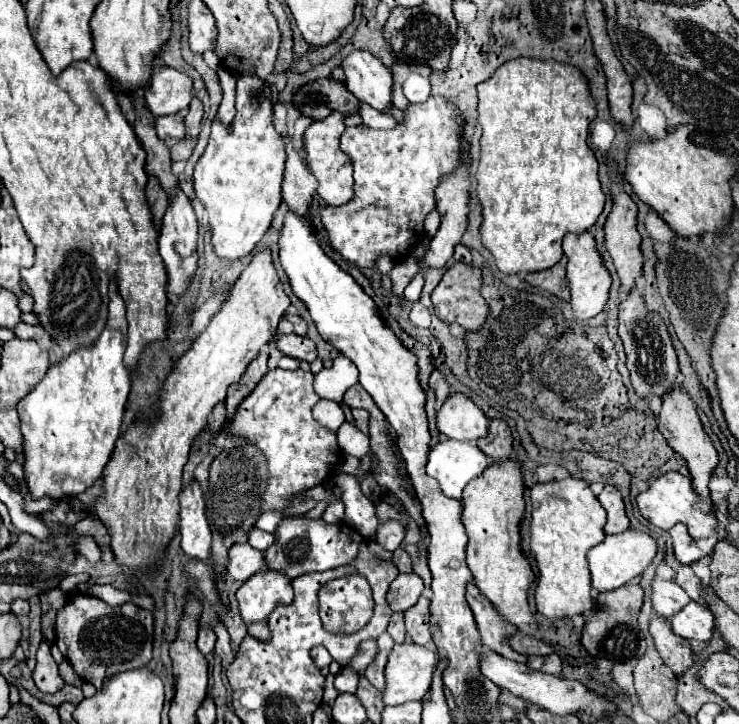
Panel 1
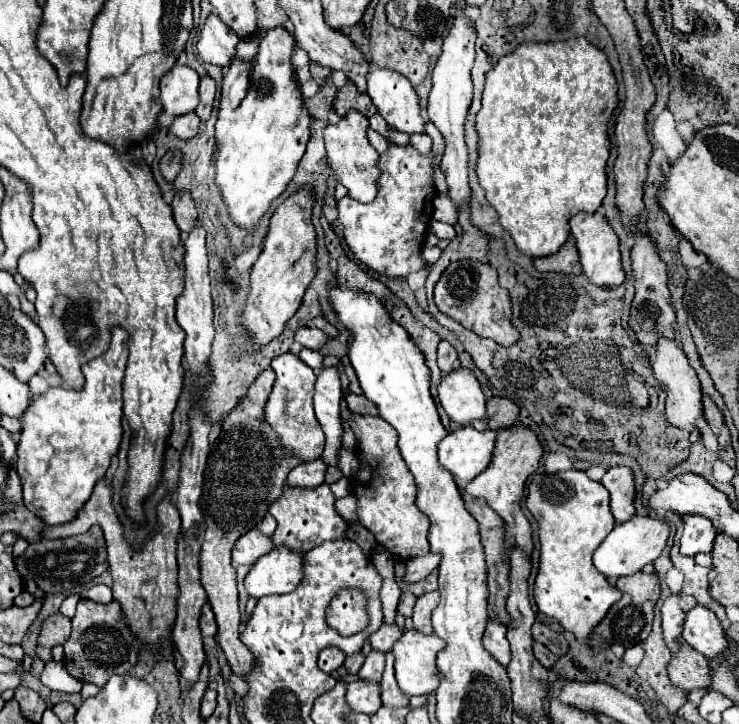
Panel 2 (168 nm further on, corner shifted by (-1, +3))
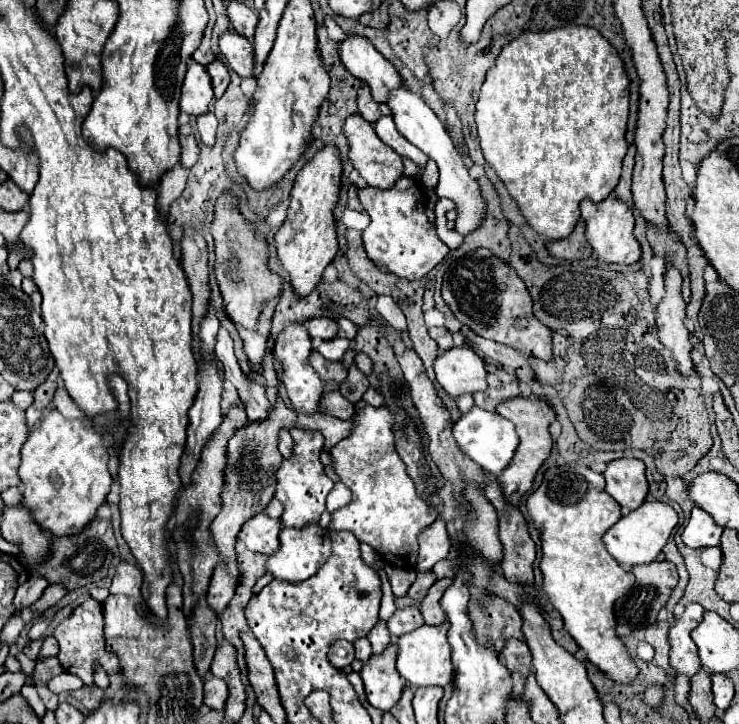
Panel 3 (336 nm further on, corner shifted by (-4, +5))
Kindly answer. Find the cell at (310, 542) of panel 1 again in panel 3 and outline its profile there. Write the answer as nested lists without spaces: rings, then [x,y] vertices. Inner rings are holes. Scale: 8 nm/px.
[[[294,430],[294,456],[290,460],[282,462],[282,468],[276,472],[278,488],[276,488],[276,498],[282,502],[284,512],[282,512],[282,526],[286,528],[306,528],[310,524],[318,524],[322,512],[326,510],[324,500],[328,492],[332,490],[334,482],[326,476],[324,466],[320,462],[320,450],[322,450],[322,436],[318,432],[304,432],[304,430]]]

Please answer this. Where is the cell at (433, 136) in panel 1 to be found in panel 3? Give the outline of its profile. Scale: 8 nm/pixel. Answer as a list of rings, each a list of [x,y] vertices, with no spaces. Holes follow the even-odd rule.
[[[398,178],[388,190],[364,188],[360,190],[358,198],[364,212],[370,216],[370,224],[362,232],[362,240],[366,254],[374,264],[386,266],[396,276],[420,280],[448,254],[448,246],[436,236],[428,222],[426,198],[422,186],[414,178]]]

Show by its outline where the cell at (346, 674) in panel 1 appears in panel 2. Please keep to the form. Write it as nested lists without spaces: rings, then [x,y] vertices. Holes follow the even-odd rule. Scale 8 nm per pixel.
[[[361,652],[347,656],[347,660],[345,660],[345,668],[349,670],[349,674],[357,674],[359,668],[363,666],[363,660],[365,660],[365,656],[363,656]]]

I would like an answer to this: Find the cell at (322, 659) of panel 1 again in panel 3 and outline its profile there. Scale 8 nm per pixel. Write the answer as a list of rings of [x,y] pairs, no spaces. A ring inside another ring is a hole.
[[[336,640],[336,642],[330,646],[328,660],[330,660],[330,664],[332,664],[334,668],[338,668],[338,670],[350,666],[352,660],[354,660],[354,644],[352,644],[352,642],[346,642],[346,640]]]

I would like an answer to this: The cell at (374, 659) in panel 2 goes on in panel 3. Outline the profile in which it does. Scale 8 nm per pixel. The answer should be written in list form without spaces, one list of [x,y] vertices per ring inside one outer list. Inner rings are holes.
[[[378,622],[370,634],[368,634],[368,640],[372,644],[372,652],[374,654],[382,654],[386,650],[386,646],[390,644],[390,634],[386,632],[386,624],[384,622]]]

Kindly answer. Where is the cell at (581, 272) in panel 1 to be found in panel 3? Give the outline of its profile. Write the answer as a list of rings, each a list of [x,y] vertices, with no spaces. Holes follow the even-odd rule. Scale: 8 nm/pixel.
[[[608,196],[606,200],[594,204],[590,200],[580,202],[580,214],[586,222],[586,240],[592,246],[594,258],[598,258],[604,264],[636,264],[640,260],[640,246],[632,234],[634,230],[634,218],[632,210],[616,200],[614,196]]]

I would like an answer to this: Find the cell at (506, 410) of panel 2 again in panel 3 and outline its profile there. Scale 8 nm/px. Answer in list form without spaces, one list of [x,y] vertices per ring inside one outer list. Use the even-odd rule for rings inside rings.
[[[494,370],[488,374],[488,390],[474,396],[474,404],[488,412],[494,412],[496,404],[500,404],[502,400],[516,398],[518,394],[520,394],[520,390],[518,390],[518,380],[516,380],[514,372]]]

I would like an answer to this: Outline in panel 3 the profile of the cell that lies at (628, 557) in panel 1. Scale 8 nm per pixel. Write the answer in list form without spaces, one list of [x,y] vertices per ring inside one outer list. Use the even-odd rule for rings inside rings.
[[[646,500],[640,508],[632,510],[630,514],[622,516],[602,538],[606,550],[610,556],[624,568],[630,570],[632,566],[650,564],[656,560],[656,556],[662,552],[664,544],[668,542],[668,536],[672,534],[674,526],[678,524],[678,514],[672,506],[656,500]]]

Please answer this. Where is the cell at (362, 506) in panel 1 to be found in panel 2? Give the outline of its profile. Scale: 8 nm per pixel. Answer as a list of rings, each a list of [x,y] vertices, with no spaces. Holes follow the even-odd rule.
[[[349,494],[345,498],[337,498],[335,510],[341,514],[341,518],[345,522],[357,522],[357,502],[355,502],[353,494]]]

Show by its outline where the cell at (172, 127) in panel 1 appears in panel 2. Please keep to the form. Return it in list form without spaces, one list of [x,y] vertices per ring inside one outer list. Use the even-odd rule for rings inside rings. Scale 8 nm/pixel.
[[[193,112],[183,114],[171,124],[171,132],[179,138],[193,138],[199,132],[199,124],[201,124],[201,120],[199,120],[197,114],[193,114]]]

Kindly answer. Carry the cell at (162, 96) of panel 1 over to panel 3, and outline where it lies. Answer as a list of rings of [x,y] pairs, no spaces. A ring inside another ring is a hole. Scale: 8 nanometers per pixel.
[[[190,62],[184,82],[182,82],[182,92],[180,92],[180,112],[198,116],[202,112],[208,112],[208,104],[212,102],[214,92],[210,88],[210,76],[204,66]]]

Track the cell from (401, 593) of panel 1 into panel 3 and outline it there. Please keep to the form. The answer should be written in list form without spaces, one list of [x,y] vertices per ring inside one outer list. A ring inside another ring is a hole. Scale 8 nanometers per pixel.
[[[436,520],[430,528],[426,528],[426,532],[422,532],[418,540],[420,540],[420,552],[414,566],[416,572],[428,572],[436,562],[448,558],[450,536],[442,520]]]

